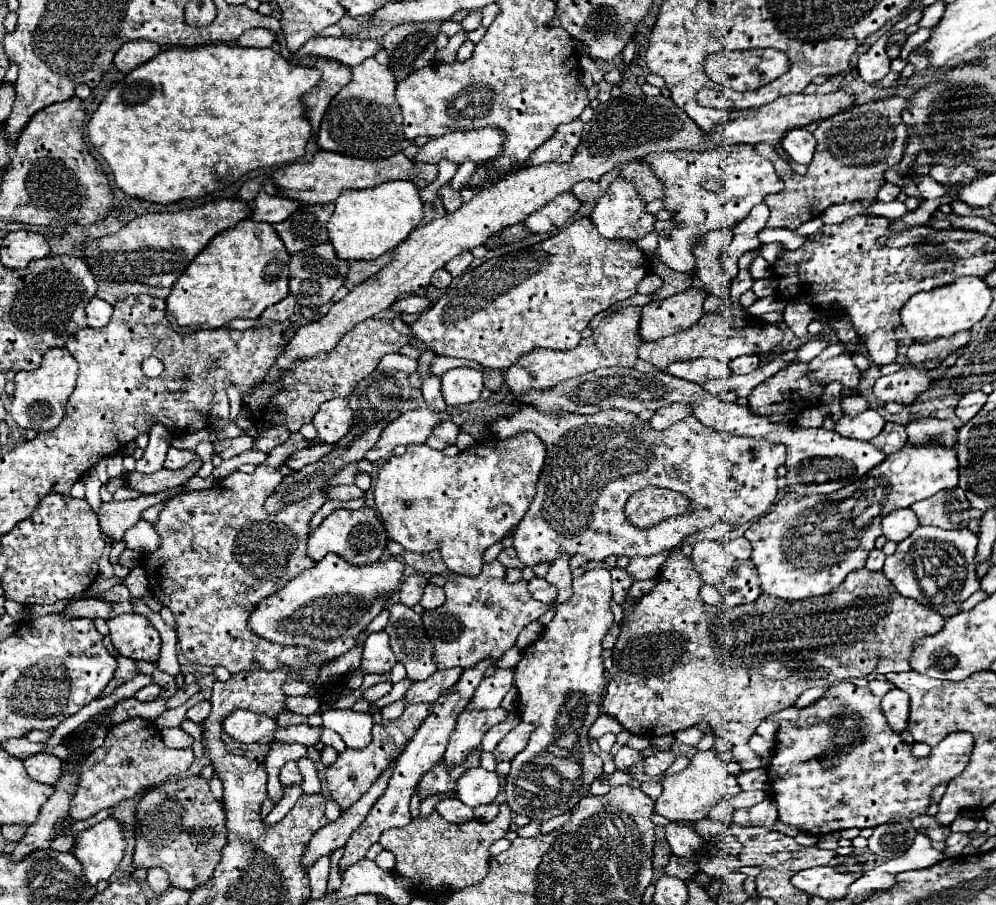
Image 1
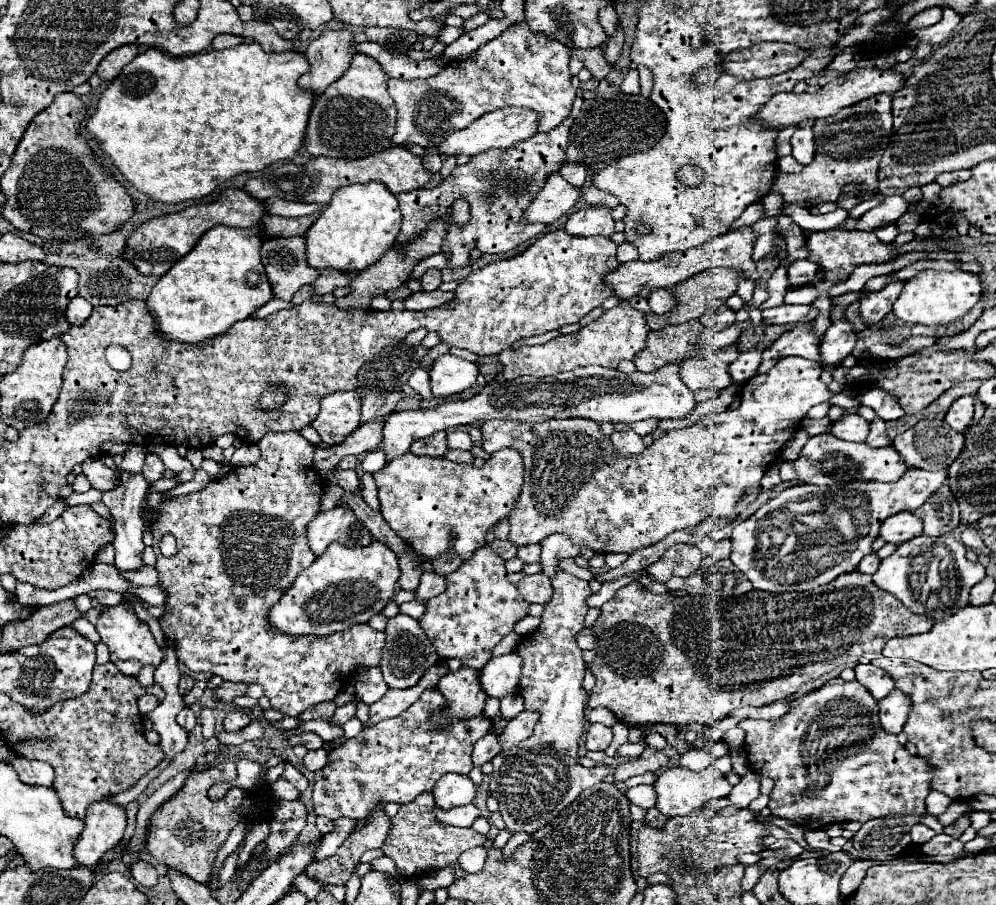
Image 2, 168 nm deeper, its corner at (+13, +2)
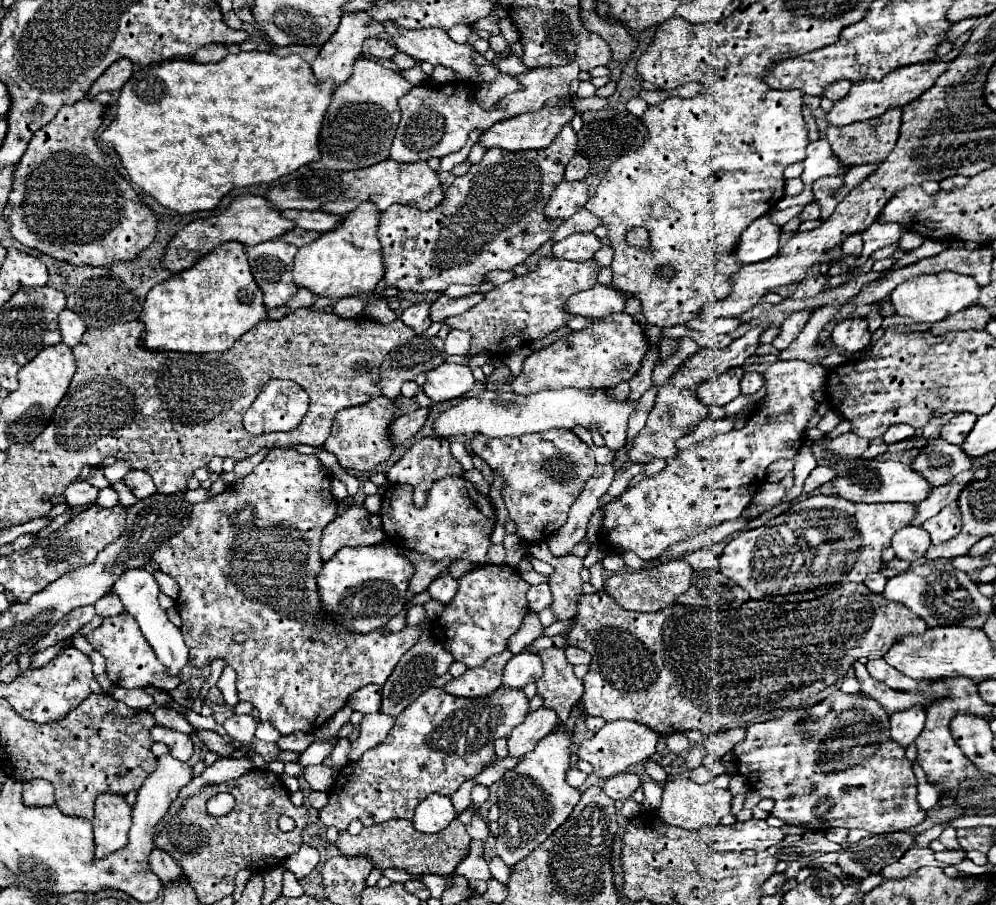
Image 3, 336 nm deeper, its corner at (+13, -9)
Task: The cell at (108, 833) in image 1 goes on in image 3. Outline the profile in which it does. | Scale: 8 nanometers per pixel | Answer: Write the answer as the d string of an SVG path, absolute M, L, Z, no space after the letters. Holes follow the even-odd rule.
M104 792L96 798L96 812L92 818L96 858L104 858L128 844L128 830L132 826L132 806L124 796Z

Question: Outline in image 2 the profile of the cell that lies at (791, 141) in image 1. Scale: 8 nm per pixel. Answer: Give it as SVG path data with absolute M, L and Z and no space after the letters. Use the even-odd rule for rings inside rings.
M810 127L796 129L796 133L790 139L790 145L792 145L792 157L798 163L808 165L812 161L812 157L814 157L814 135L812 135Z

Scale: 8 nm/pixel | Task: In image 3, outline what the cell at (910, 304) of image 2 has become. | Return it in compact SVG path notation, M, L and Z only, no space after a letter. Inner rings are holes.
M938 272L938 274L914 276L914 278L898 284L894 288L894 292L890 294L890 298L892 298L892 306L894 306L896 314L912 318L920 324L934 324L934 322L946 318L948 314L956 314L956 312L976 304L978 292L980 292L980 286L976 284L976 280L972 276L964 276L964 274L956 274L956 272Z

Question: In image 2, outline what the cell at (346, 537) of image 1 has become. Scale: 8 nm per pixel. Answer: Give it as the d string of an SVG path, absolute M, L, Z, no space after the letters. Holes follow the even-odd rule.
M338 505L318 513L316 519L308 523L308 547L314 555L322 555L332 541L344 547L366 547L372 543L372 535L366 525L356 519L350 507Z

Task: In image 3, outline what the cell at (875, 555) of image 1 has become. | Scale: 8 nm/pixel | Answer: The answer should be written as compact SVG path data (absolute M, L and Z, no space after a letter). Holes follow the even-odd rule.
M870 574L870 576L866 576L866 580L864 580L864 584L874 592L874 594L882 594L884 592L884 586L886 586L886 578L884 578L884 574Z

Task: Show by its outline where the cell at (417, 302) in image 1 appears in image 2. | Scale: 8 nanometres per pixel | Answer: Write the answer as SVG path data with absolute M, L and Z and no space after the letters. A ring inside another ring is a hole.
M440 289L436 291L418 291L412 293L410 297L404 299L404 309L410 311L424 311L424 309L434 309L438 305L444 305L454 299L454 293L444 293Z

